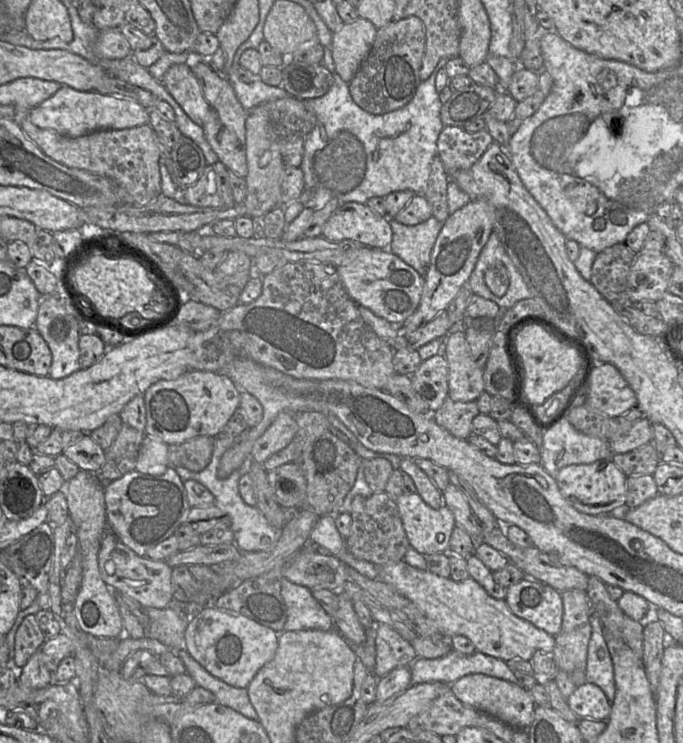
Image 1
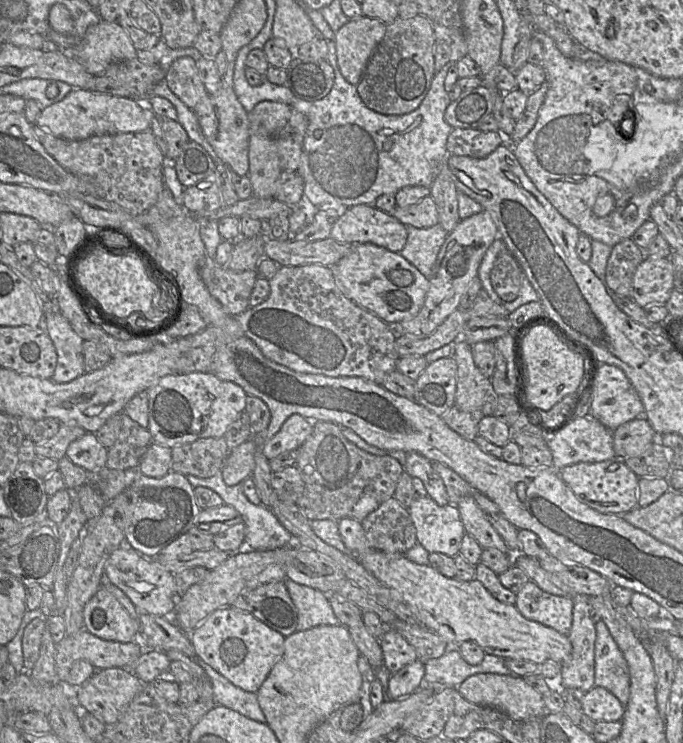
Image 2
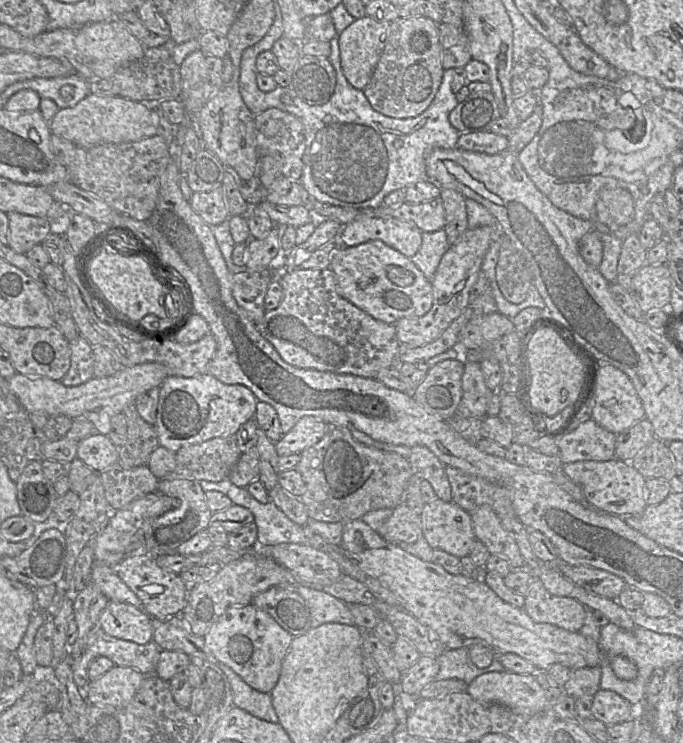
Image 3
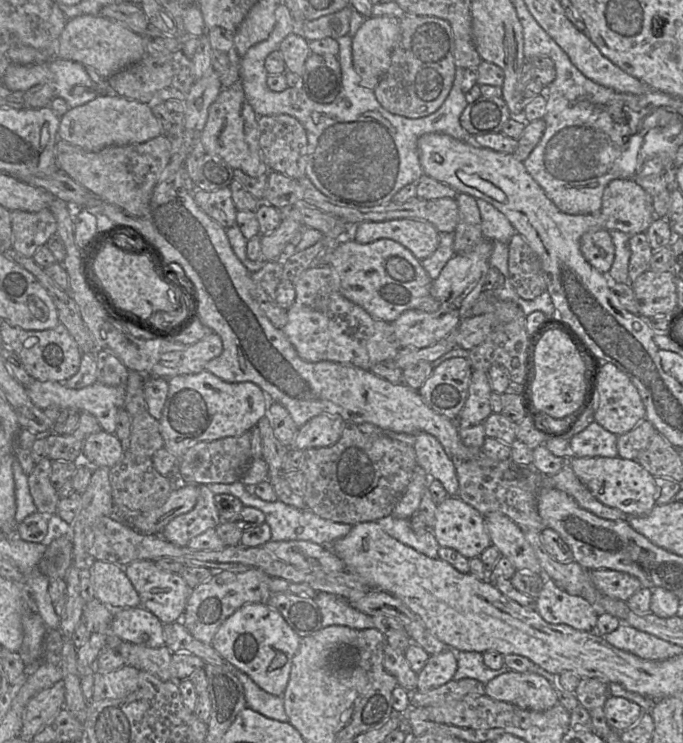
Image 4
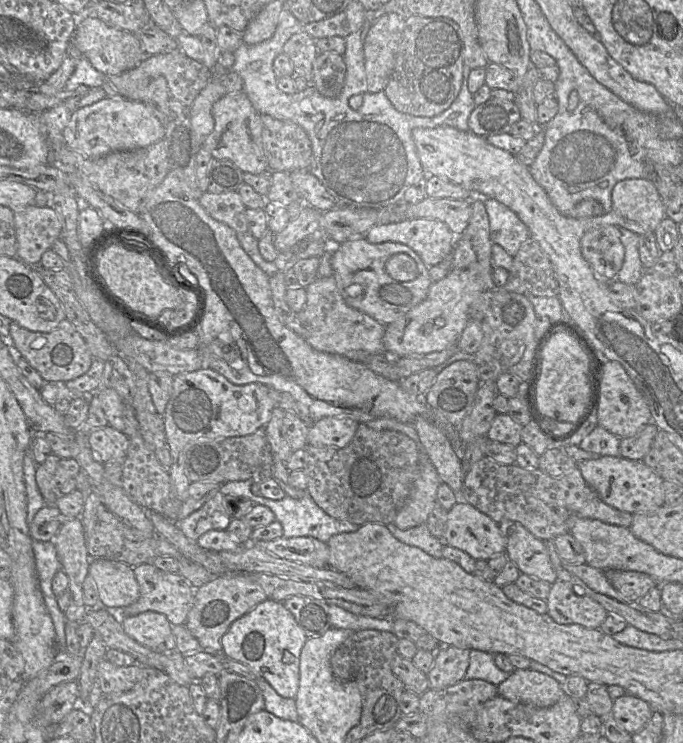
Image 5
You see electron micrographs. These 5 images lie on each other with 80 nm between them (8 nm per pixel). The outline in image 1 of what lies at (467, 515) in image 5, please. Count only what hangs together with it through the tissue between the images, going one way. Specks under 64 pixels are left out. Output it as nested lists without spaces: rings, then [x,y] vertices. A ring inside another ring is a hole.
[[[403,493],[395,500],[409,545],[420,554],[448,553],[449,540],[456,526],[453,513],[446,506],[432,508],[417,494]]]

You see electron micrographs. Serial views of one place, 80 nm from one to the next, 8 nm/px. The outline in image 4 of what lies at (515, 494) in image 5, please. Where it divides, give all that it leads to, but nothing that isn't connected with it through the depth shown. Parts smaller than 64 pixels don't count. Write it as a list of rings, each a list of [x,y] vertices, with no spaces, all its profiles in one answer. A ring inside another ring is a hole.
[[[483,457],[479,460],[455,461],[455,469],[459,483],[456,497],[475,508],[482,515],[500,512],[513,520],[519,527],[528,527],[539,533],[548,528],[537,509],[537,499],[541,489],[561,490],[571,496],[580,507],[600,518],[627,521],[627,515],[624,512],[598,501],[569,465],[565,465],[555,475],[544,475],[535,470],[533,466],[518,466],[511,459],[494,461]]]

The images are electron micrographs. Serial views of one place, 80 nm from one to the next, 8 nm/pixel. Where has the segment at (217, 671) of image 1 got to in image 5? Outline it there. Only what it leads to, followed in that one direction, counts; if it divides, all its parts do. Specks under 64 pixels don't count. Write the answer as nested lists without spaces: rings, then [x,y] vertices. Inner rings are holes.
[[[267,599],[235,620],[221,640],[228,658],[247,665],[284,698],[295,698],[299,689],[300,654],[308,639],[292,613],[280,601]]]

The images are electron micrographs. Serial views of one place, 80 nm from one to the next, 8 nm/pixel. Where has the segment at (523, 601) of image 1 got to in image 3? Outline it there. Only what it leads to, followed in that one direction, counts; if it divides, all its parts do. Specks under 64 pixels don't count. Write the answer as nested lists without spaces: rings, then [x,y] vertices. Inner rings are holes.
[[[534,579],[524,596],[523,609],[534,621],[570,632],[579,632],[583,626],[588,609],[573,598],[551,594],[539,579]]]

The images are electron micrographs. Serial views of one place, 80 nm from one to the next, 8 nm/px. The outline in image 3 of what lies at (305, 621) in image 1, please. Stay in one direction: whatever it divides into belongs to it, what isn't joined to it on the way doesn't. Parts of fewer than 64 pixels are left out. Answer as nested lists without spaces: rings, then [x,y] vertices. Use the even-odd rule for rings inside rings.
[[[297,584],[293,589],[304,598],[311,614],[311,627],[324,623],[354,625],[349,605],[327,592]]]

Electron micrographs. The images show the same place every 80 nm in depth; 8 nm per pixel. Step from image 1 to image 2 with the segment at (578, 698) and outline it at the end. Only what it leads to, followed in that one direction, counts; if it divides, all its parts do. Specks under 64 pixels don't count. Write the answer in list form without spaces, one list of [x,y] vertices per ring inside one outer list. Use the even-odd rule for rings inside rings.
[[[594,686],[584,693],[581,710],[595,722],[613,722],[621,720],[625,705],[607,689]]]

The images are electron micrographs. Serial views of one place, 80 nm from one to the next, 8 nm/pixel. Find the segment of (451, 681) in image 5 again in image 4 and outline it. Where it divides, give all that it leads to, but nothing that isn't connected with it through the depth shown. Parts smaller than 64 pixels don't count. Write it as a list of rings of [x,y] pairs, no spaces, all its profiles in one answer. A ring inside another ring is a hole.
[[[453,649],[440,652],[438,654],[430,655],[427,664],[418,673],[418,681],[416,691],[426,692],[442,686],[447,682],[453,680],[453,676],[457,670],[456,651]]]

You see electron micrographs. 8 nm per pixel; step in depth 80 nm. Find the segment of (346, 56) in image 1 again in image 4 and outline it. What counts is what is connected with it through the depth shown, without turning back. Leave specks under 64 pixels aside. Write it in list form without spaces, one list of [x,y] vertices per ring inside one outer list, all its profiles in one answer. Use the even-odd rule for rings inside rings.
[[[370,16],[352,36],[352,62],[362,87],[373,91],[387,72],[399,24],[396,17]]]

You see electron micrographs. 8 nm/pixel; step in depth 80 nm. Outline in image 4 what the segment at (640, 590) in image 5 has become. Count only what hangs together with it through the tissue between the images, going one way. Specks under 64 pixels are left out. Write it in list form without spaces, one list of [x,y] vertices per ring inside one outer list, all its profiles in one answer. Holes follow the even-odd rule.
[[[594,569],[589,570],[589,575],[600,593],[625,602],[642,588],[636,577],[615,570]]]

